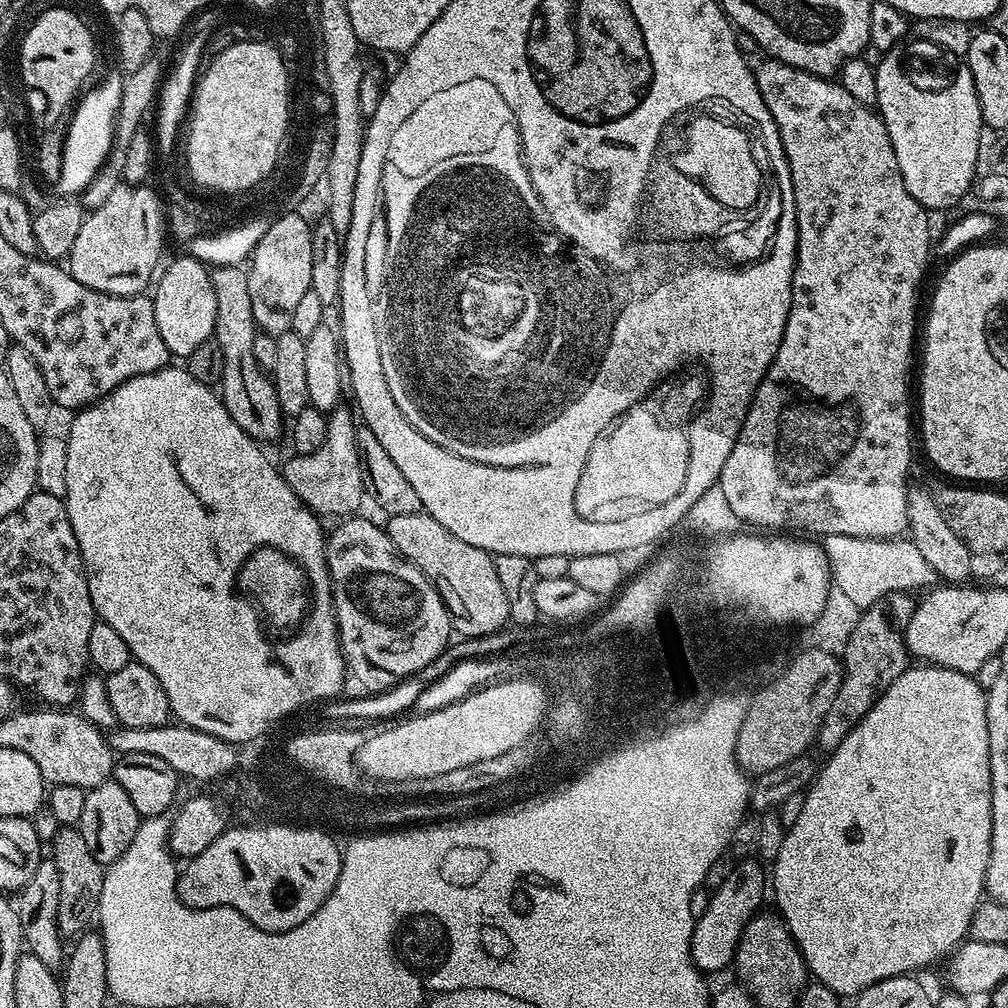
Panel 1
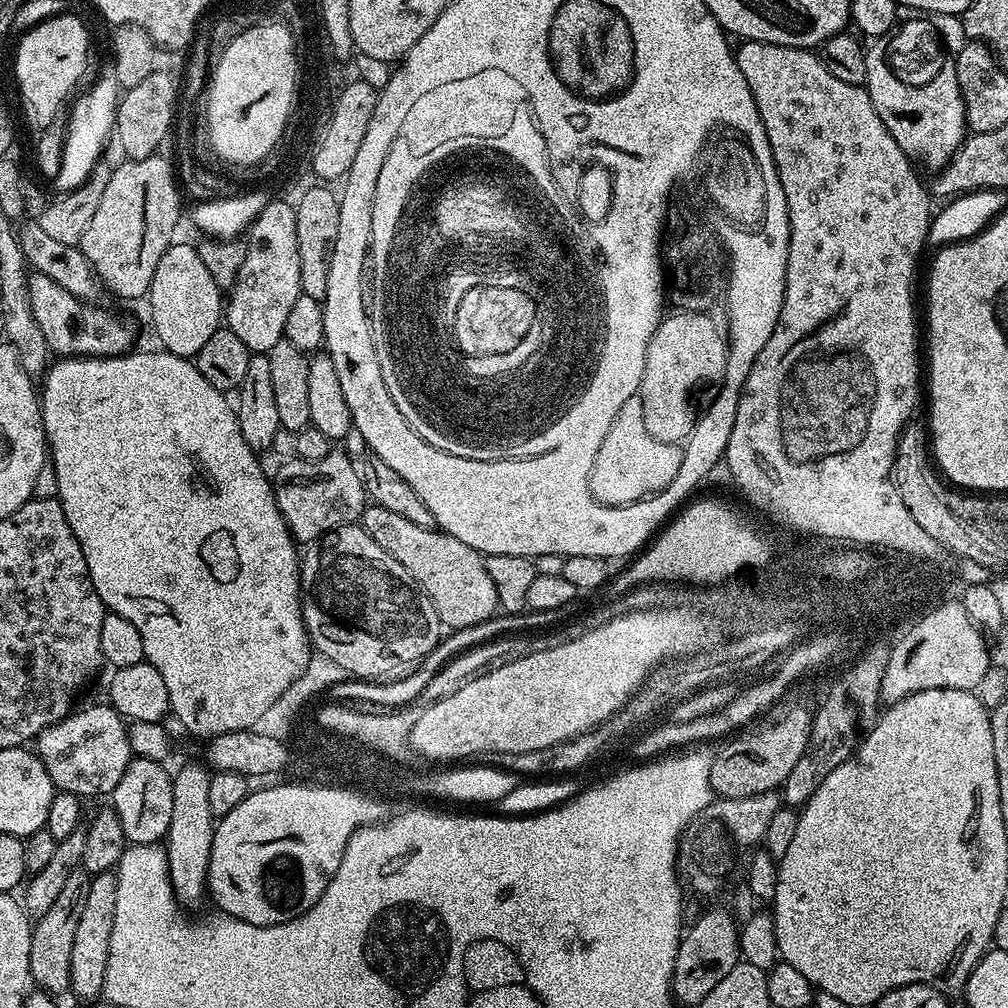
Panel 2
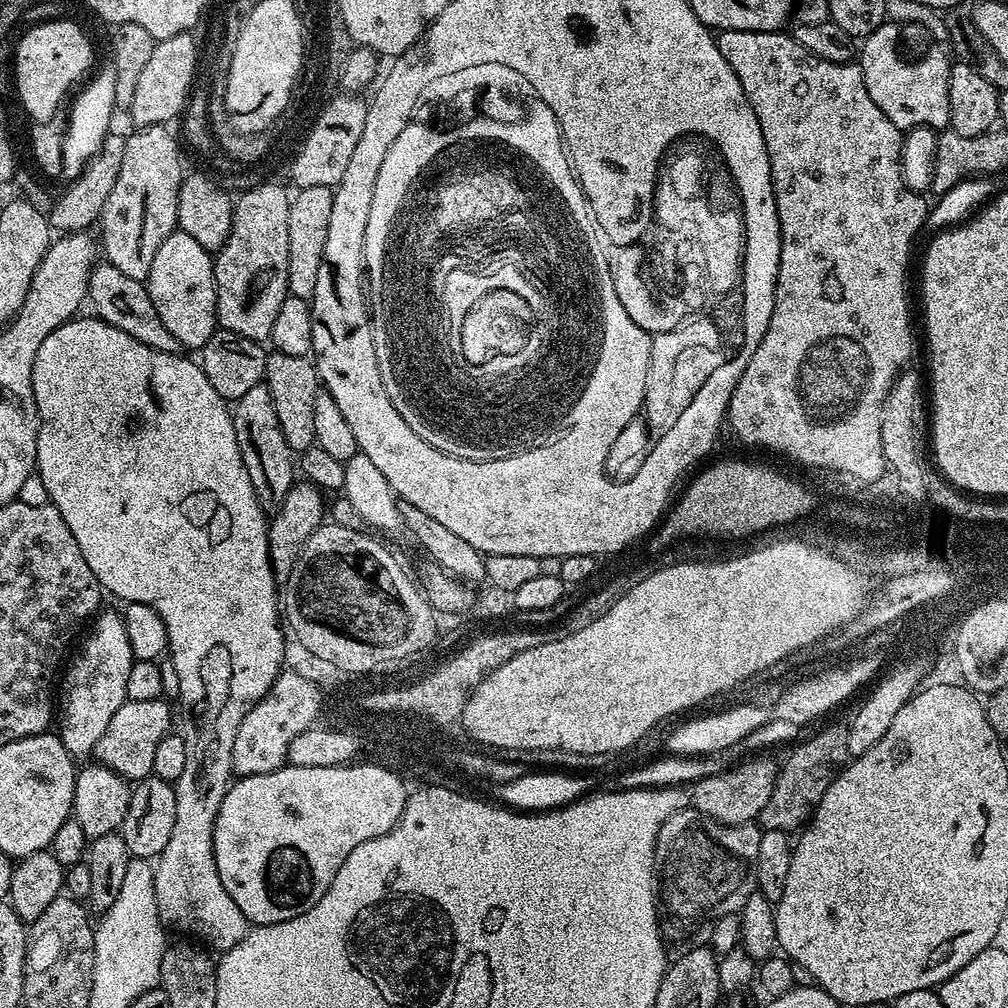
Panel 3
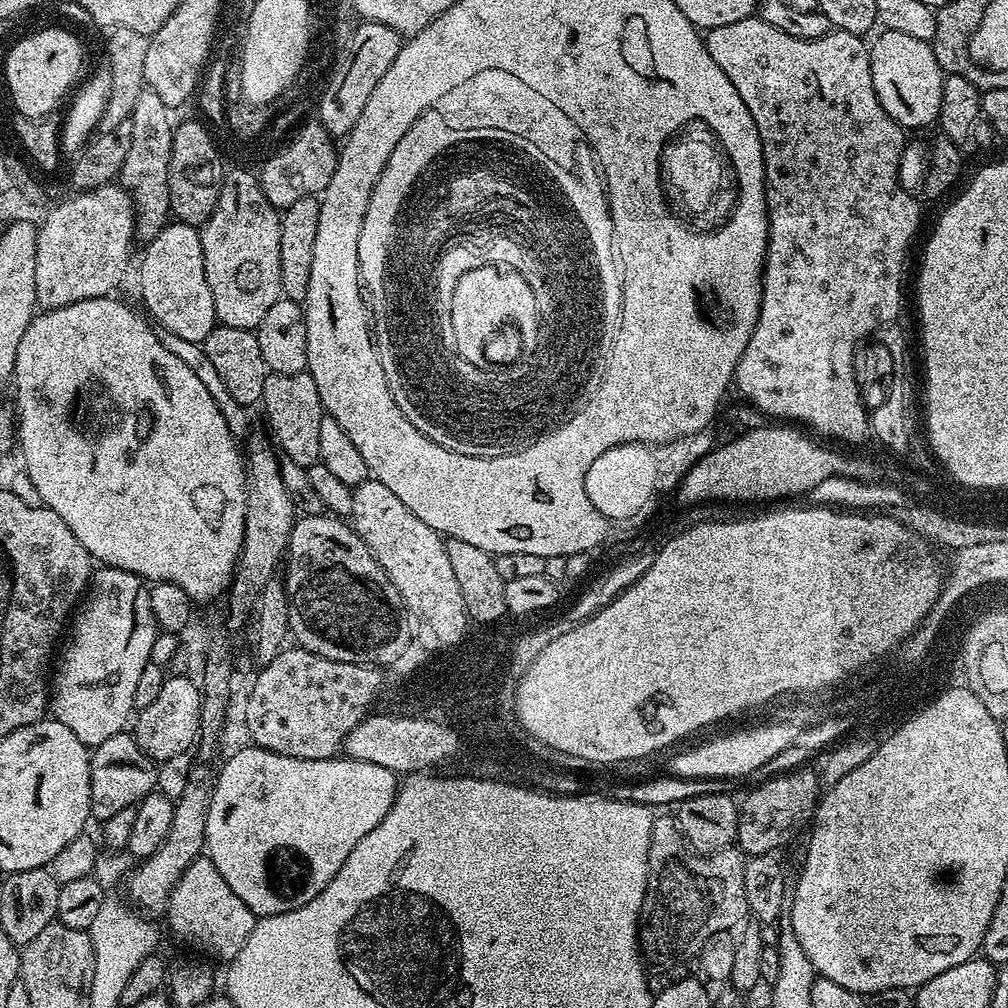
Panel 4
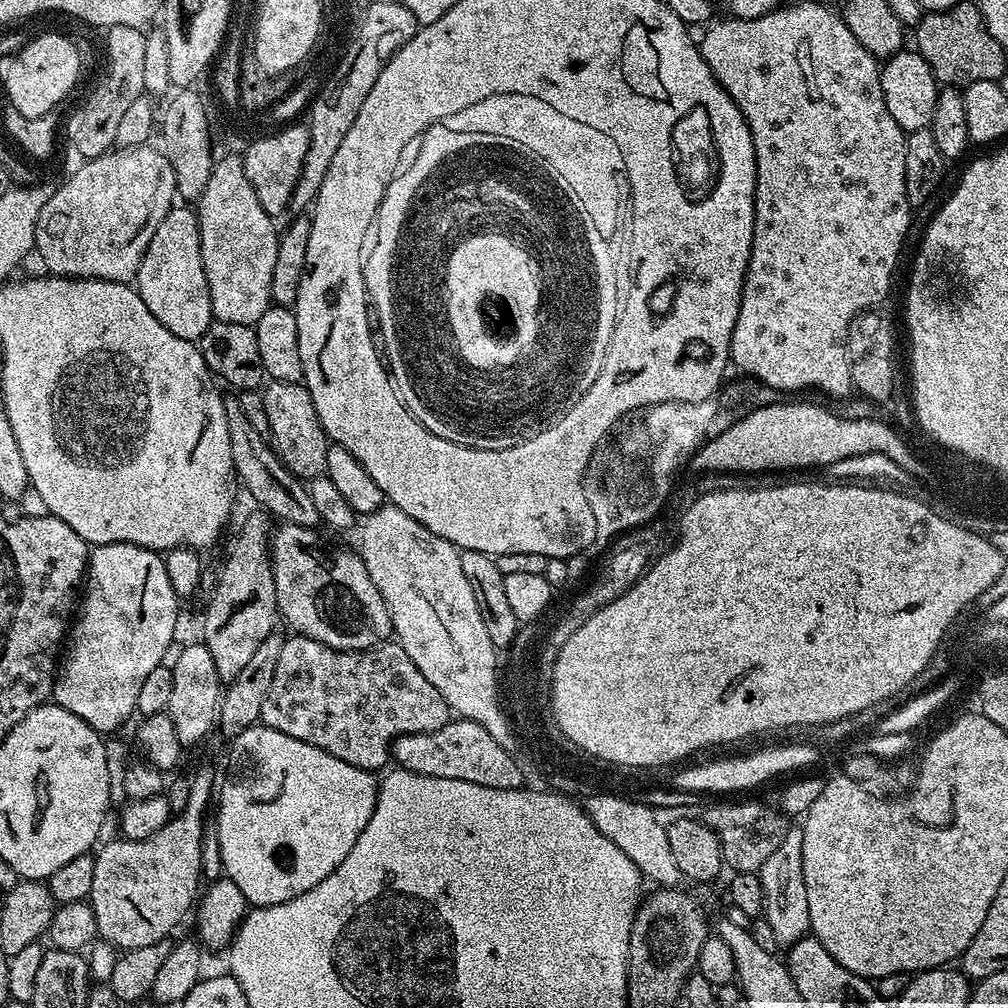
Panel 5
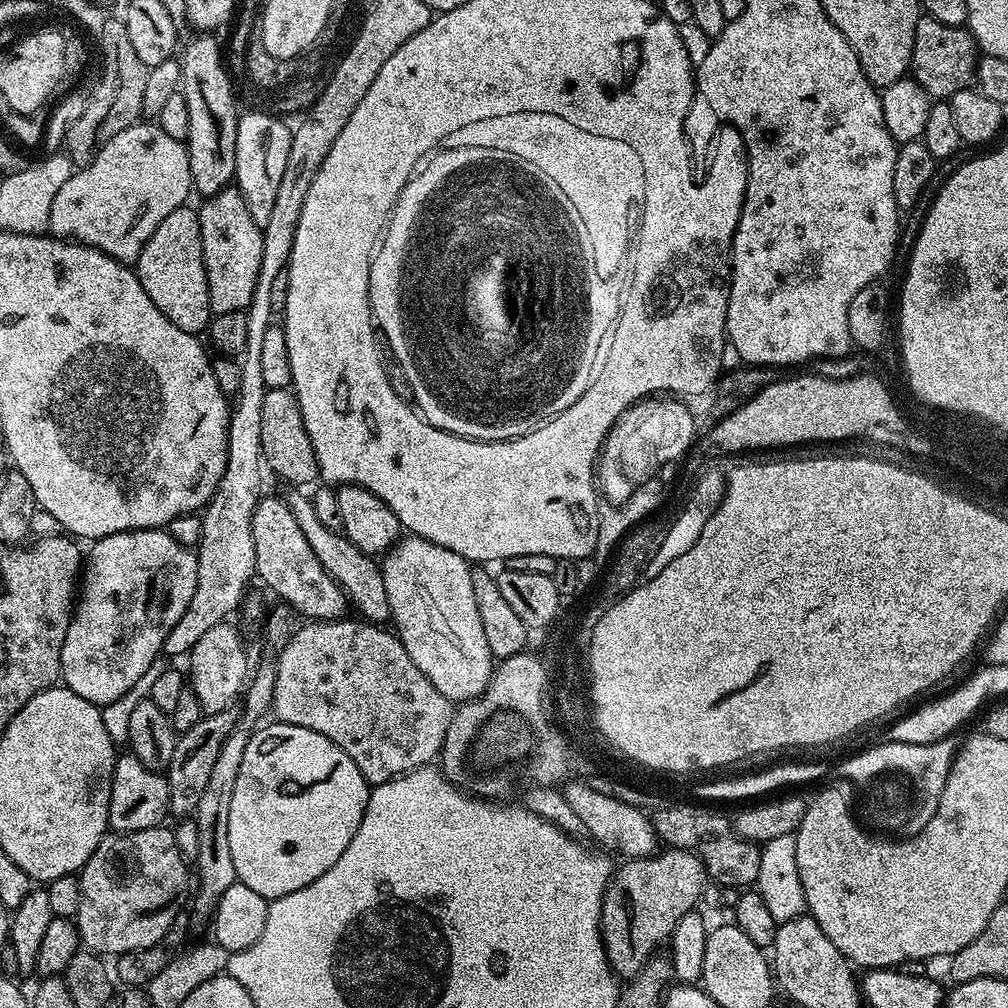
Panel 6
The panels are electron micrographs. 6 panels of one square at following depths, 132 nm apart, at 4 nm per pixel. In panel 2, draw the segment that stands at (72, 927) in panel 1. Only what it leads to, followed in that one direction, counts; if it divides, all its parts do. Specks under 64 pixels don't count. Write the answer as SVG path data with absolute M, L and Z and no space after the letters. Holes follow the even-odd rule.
M83 870L70 874L62 894L54 898L54 906L35 921L30 942L30 980L37 989L49 994L67 993L70 988L70 953L74 947L74 933L82 918L82 906L86 906L86 894L90 894L92 876Z

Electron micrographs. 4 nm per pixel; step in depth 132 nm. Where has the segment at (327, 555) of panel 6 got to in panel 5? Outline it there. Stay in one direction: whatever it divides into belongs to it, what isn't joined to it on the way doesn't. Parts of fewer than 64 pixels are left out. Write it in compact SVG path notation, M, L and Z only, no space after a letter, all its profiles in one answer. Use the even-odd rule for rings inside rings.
M235 395L224 396L226 410L226 430L230 430L230 458L232 469L236 472L239 487L244 488L257 500L259 507L269 517L286 524L297 524L307 528L316 528L320 524L318 510L310 499L305 481L300 480L276 457L276 449L242 414L242 406Z

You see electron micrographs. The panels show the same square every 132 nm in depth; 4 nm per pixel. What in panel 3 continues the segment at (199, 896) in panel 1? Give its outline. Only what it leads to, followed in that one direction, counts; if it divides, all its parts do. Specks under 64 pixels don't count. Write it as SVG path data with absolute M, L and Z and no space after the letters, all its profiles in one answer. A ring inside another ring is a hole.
M349 764L339 768L285 766L270 774L241 776L223 793L214 826L218 878L222 878L226 894L234 898L249 925L298 918L298 914L306 914L306 910L330 890L338 866L346 862L354 846L386 834L400 821L409 795L394 772L376 764Z

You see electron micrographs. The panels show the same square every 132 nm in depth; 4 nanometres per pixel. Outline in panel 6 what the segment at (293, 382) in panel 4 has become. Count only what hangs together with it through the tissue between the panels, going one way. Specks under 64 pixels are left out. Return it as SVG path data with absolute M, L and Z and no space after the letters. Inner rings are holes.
M269 388L262 401L262 460L267 471L281 476L288 484L312 484L320 480L318 458L302 422L302 410L295 392L286 388Z

